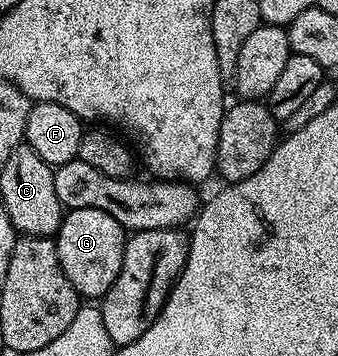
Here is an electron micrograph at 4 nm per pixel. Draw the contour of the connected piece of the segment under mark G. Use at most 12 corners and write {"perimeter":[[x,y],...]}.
{"perimeter":[[72,209],[56,234],[60,267],[101,299],[127,230],[99,209]]}

